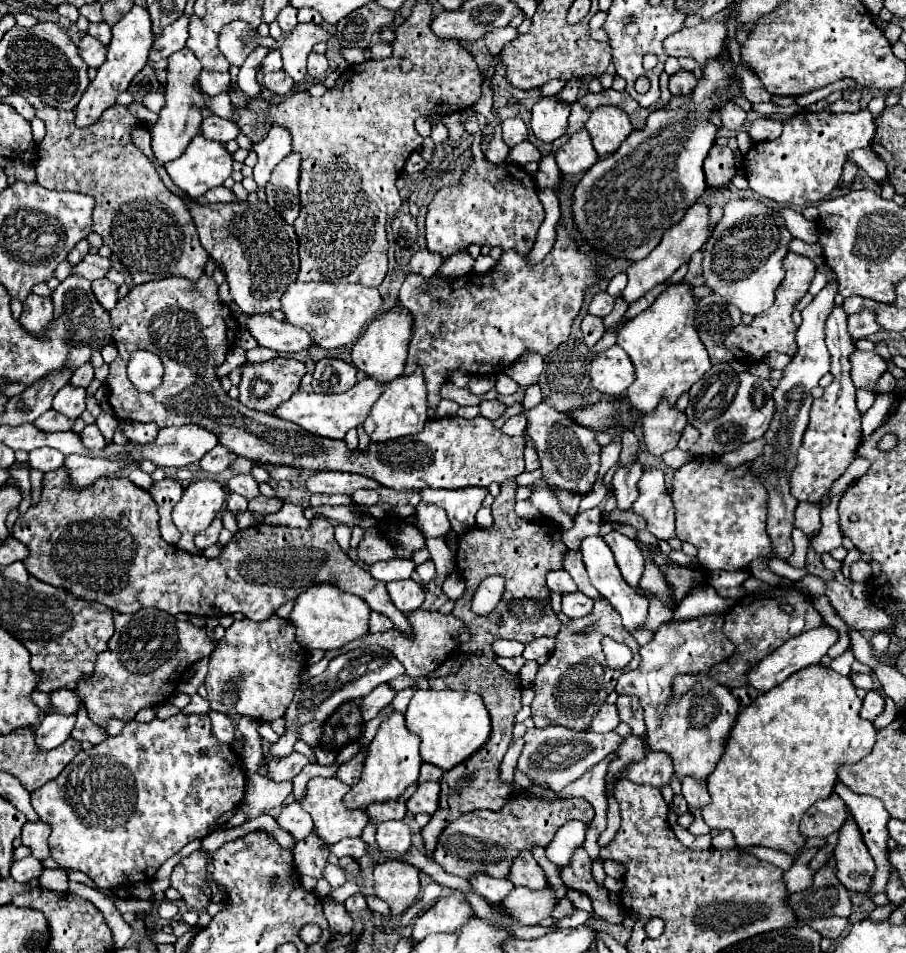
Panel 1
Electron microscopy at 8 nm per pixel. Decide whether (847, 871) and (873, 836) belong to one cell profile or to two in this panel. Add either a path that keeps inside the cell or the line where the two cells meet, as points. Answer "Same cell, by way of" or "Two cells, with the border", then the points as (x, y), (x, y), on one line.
Two cells, with the border (850, 815), (854, 818), (862, 834), (862, 839), (868, 848), (869, 854), (873, 857), (873, 862), (876, 862), (870, 894)

